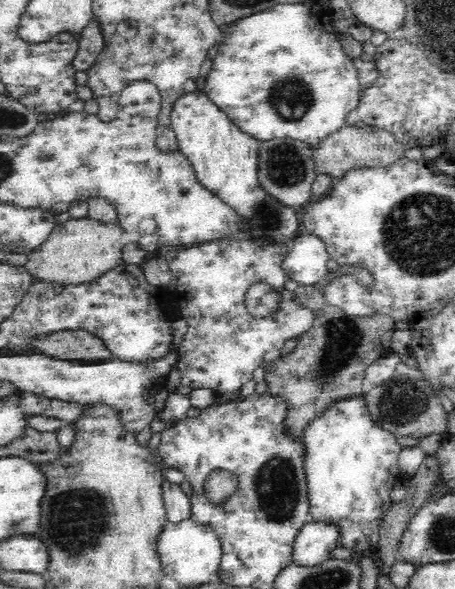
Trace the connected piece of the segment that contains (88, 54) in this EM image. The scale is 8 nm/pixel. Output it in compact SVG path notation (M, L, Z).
M92 18L82 32L80 38L80 50L75 59L75 68L78 71L87 71L98 60L102 48L106 44L102 22L98 18Z

